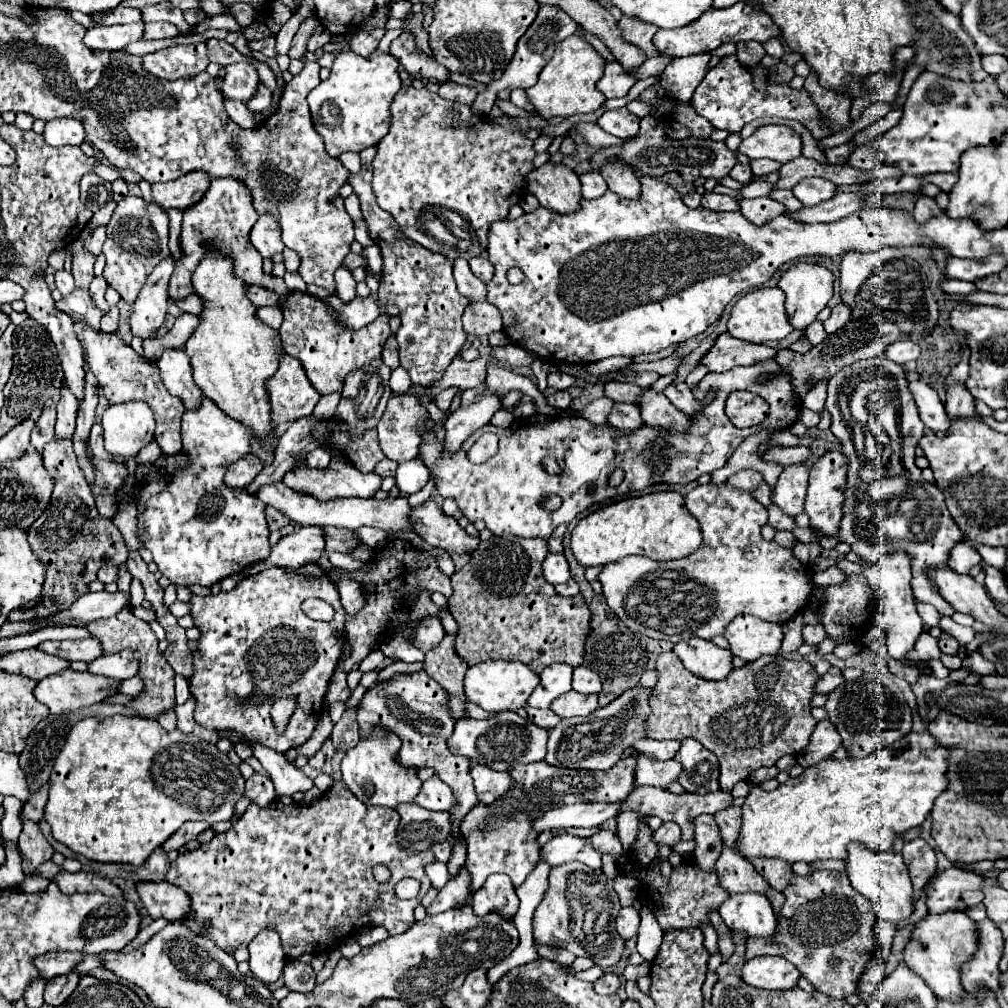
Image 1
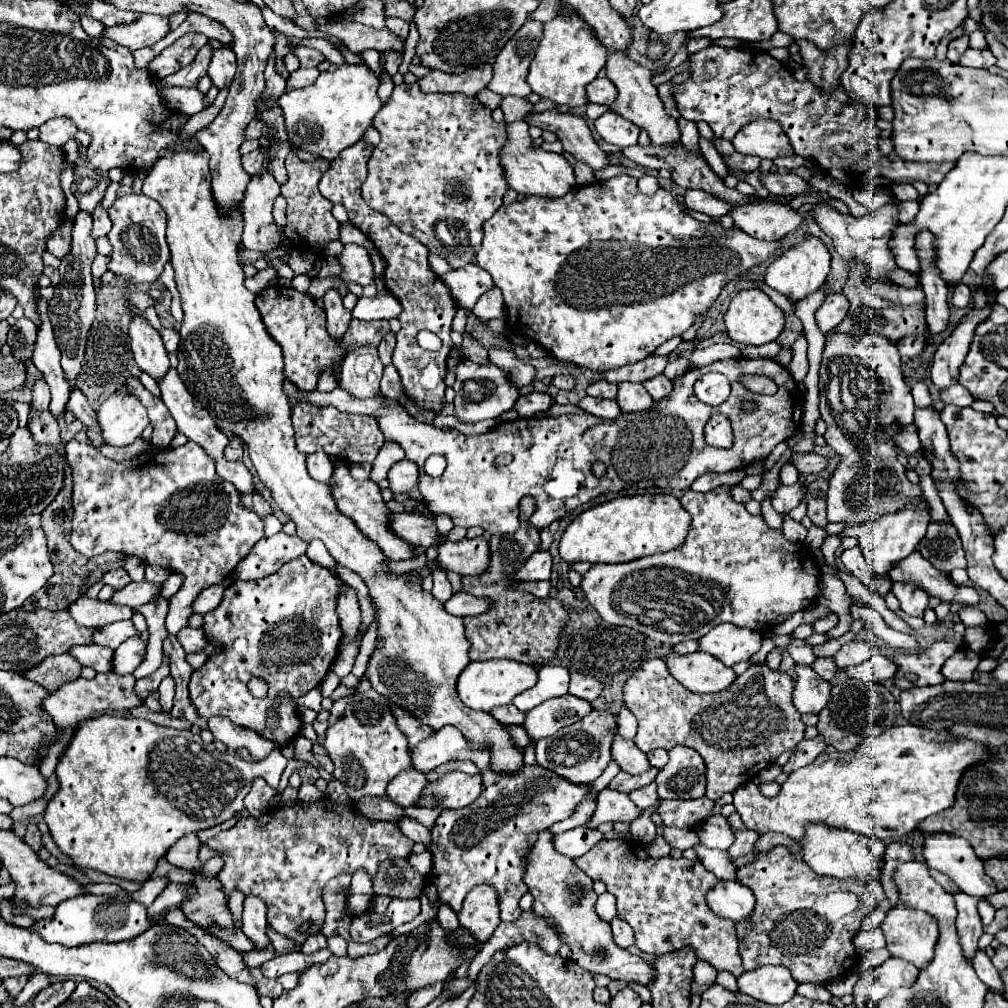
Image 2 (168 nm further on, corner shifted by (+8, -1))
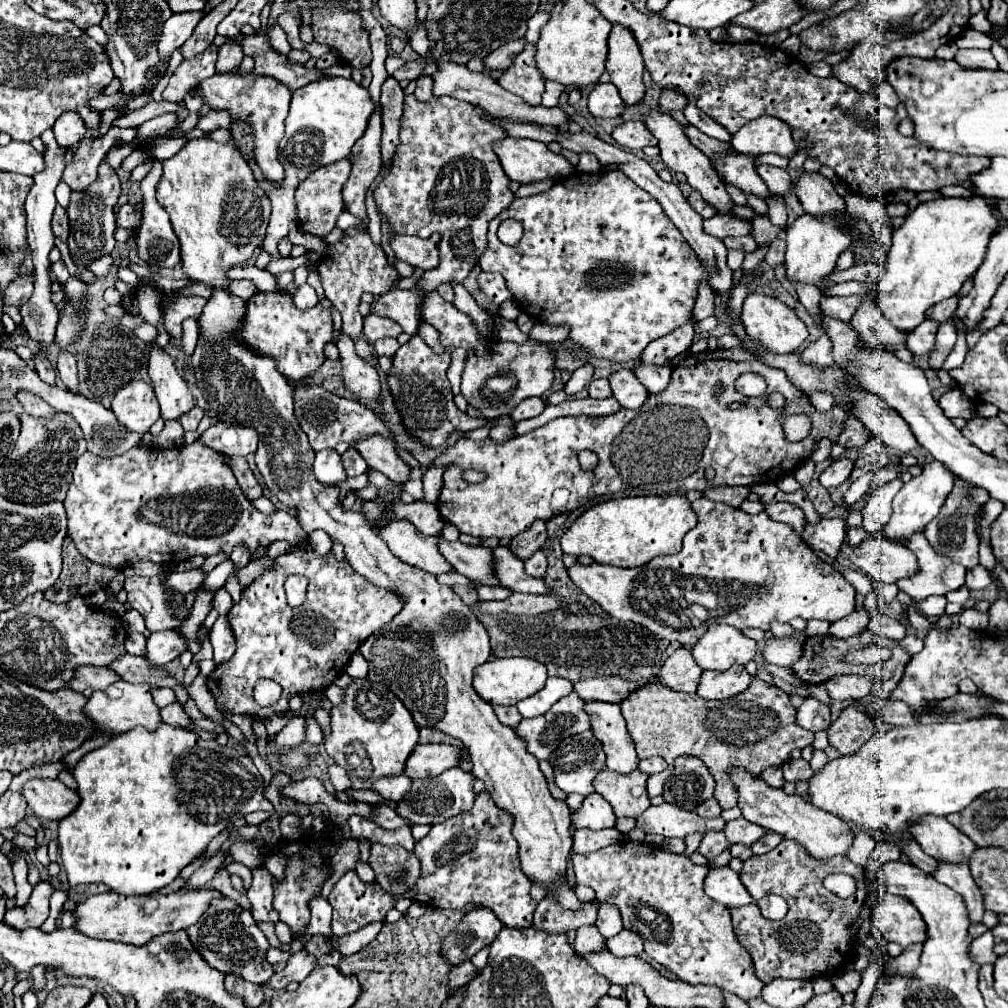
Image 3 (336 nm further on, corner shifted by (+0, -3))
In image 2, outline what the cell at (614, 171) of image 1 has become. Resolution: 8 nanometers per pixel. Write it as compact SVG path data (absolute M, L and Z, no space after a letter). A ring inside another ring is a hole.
M546 110L542 114L528 114L526 122L530 126L554 132L564 144L564 150L570 152L576 160L586 162L594 172L610 166L608 154L596 144L584 118L574 114L562 114L558 110Z

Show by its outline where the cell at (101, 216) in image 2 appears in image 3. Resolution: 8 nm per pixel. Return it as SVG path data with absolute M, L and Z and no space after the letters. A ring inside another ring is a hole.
M128 202L128 204L124 204L122 208L120 208L120 212L116 214L116 224L120 226L120 228L138 228L140 226L140 218L142 218L142 212L140 210L136 210L136 206L132 204L132 202Z

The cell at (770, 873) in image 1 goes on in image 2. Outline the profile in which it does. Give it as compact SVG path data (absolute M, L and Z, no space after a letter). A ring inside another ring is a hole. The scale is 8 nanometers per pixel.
M736 812L730 814L726 820L728 820L728 824L730 824L730 828L732 828L734 836L736 836L732 848L728 848L730 860L734 862L740 856L746 856L748 852L752 852L752 848L754 848L754 844L758 840L758 834L756 832L750 832L748 828L744 828L744 824L742 824L742 820L740 820L740 816Z

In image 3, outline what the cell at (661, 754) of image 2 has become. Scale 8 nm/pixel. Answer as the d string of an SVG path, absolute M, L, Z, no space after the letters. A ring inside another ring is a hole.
M648 758L648 760L638 762L638 770L646 772L646 774L658 774L658 772L662 772L666 768L668 768L668 764L662 758Z

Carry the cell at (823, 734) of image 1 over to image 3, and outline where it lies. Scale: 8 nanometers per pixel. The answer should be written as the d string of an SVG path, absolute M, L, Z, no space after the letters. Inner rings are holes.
M790 758L790 760L786 760L782 764L782 770L784 770L784 780L792 782L792 784L808 782L812 778L812 768L810 768L810 764L804 758L798 758L798 760Z

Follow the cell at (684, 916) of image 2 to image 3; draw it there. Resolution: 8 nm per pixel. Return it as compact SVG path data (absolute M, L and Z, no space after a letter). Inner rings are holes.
M620 842L606 846L604 850L592 854L576 854L572 858L574 872L578 884L586 884L596 892L596 900L600 904L614 904L620 910L622 922L626 930L632 930L642 936L644 952L662 964L666 970L678 976L688 984L714 984L722 990L728 990L742 998L744 1002L752 998L760 998L760 990L764 984L756 978L750 954L740 946L732 918L726 906L712 902L702 890L702 882L708 874L706 866L696 866L684 854L672 854L658 846L648 846L642 842Z

